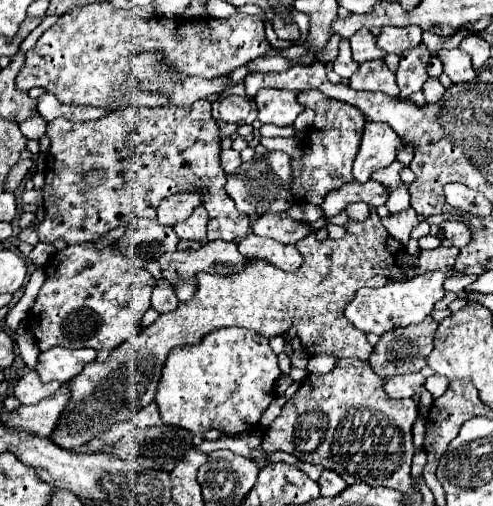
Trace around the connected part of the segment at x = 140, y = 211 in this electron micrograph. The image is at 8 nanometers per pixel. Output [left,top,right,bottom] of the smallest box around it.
[38,99,250,245]

